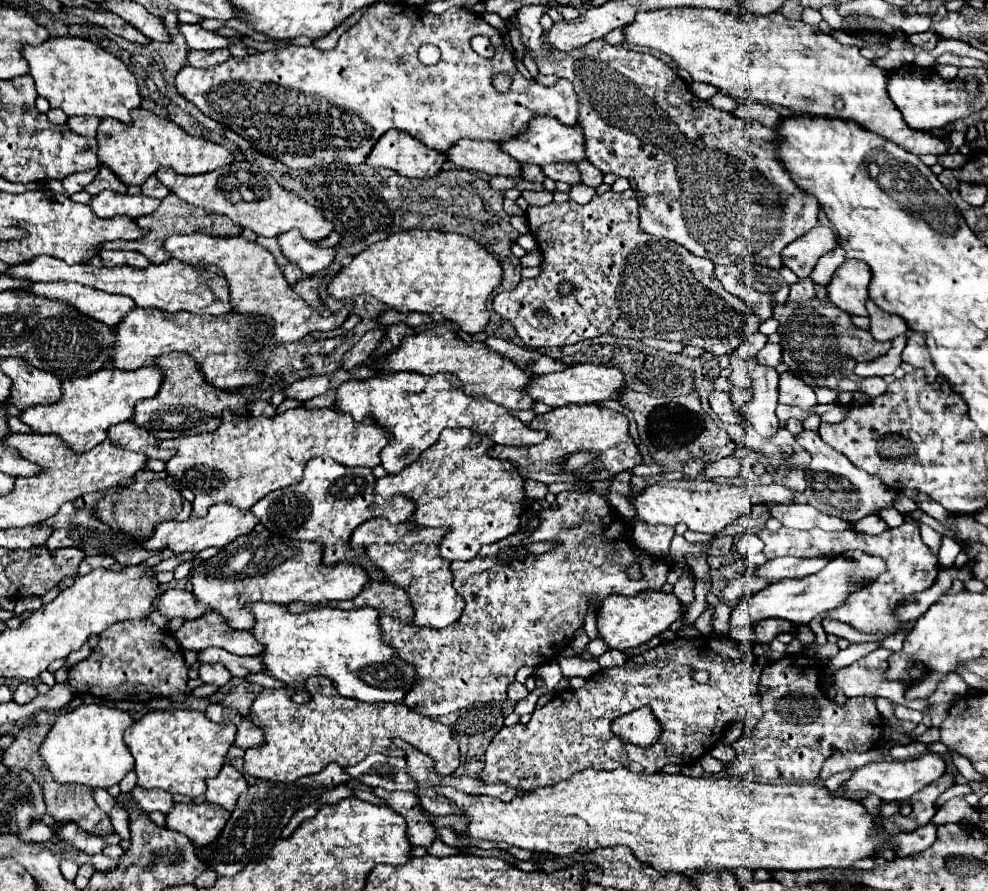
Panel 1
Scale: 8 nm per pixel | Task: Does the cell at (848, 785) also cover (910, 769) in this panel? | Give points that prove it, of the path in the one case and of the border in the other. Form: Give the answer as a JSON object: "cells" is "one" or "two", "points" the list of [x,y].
{"cells":"one","points":[[880,777]]}

